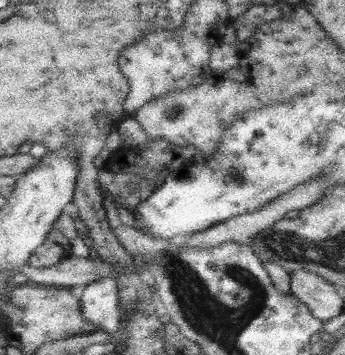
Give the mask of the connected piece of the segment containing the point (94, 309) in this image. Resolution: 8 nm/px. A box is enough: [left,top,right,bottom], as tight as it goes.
[82,277,124,335]

